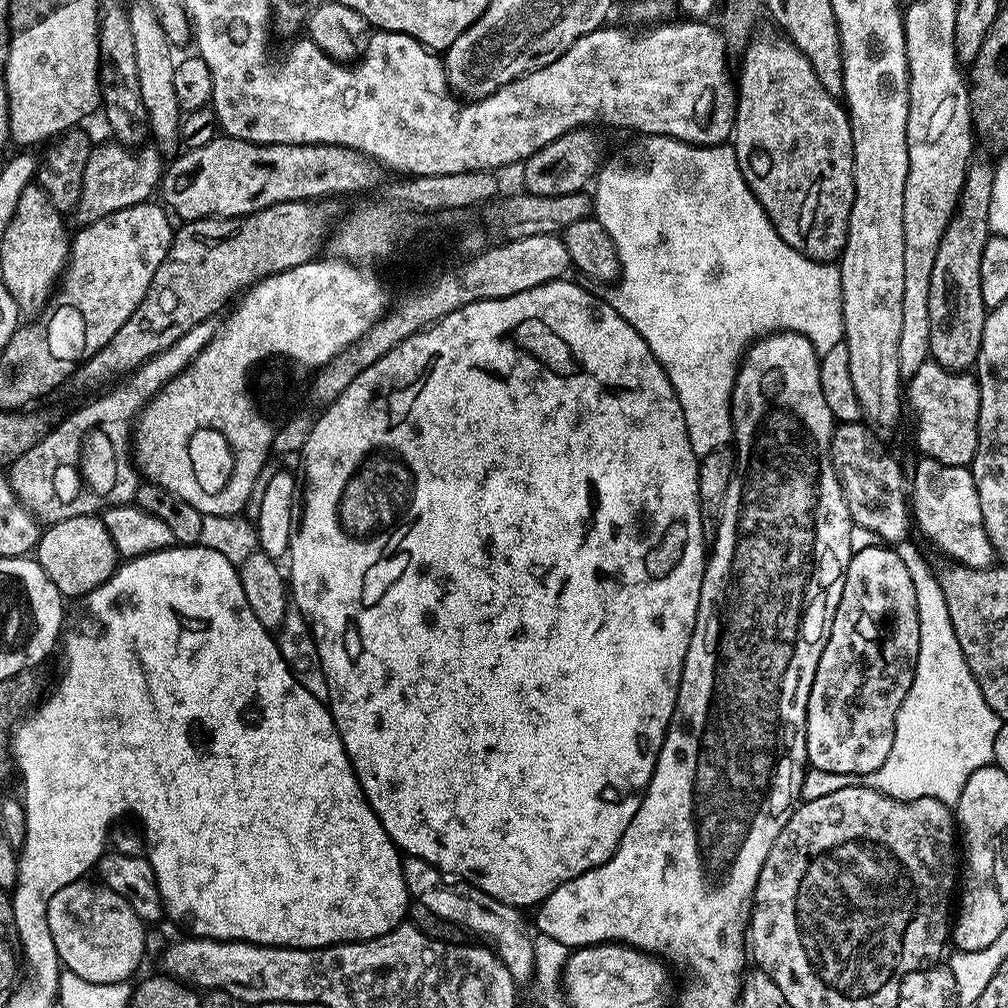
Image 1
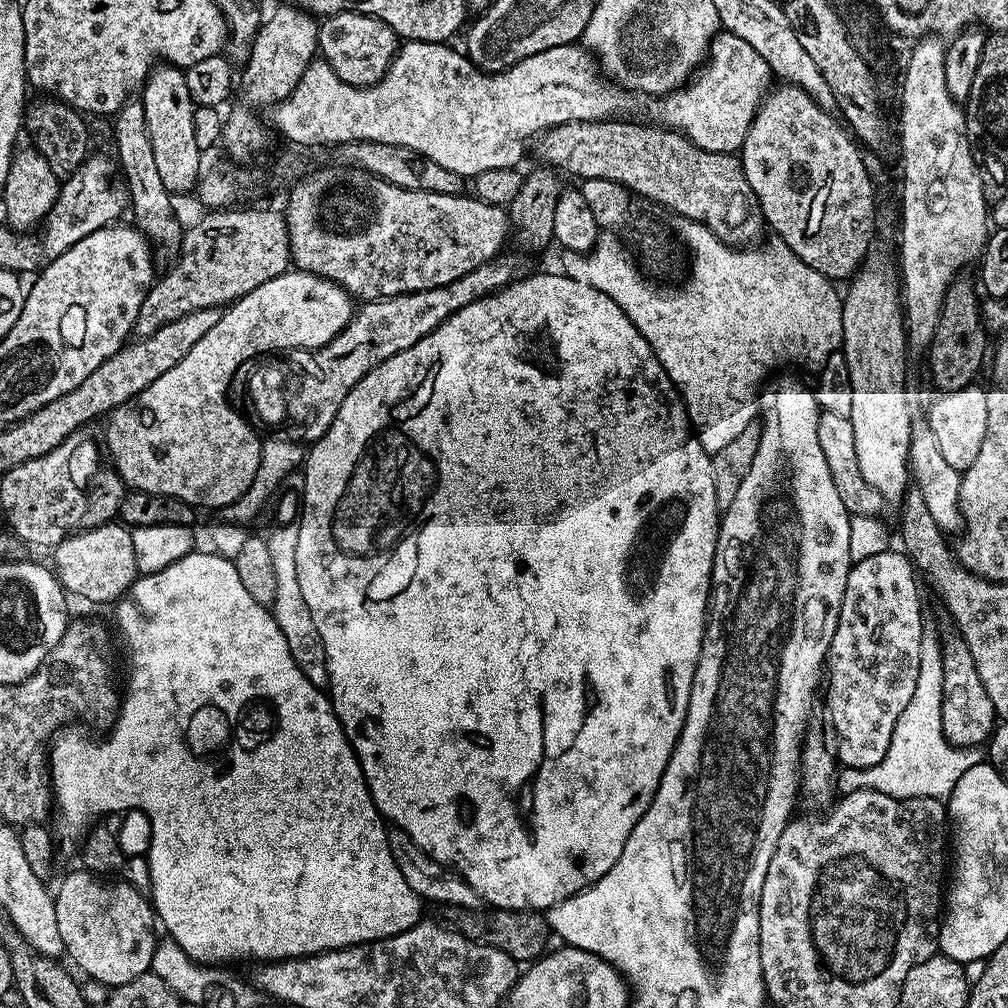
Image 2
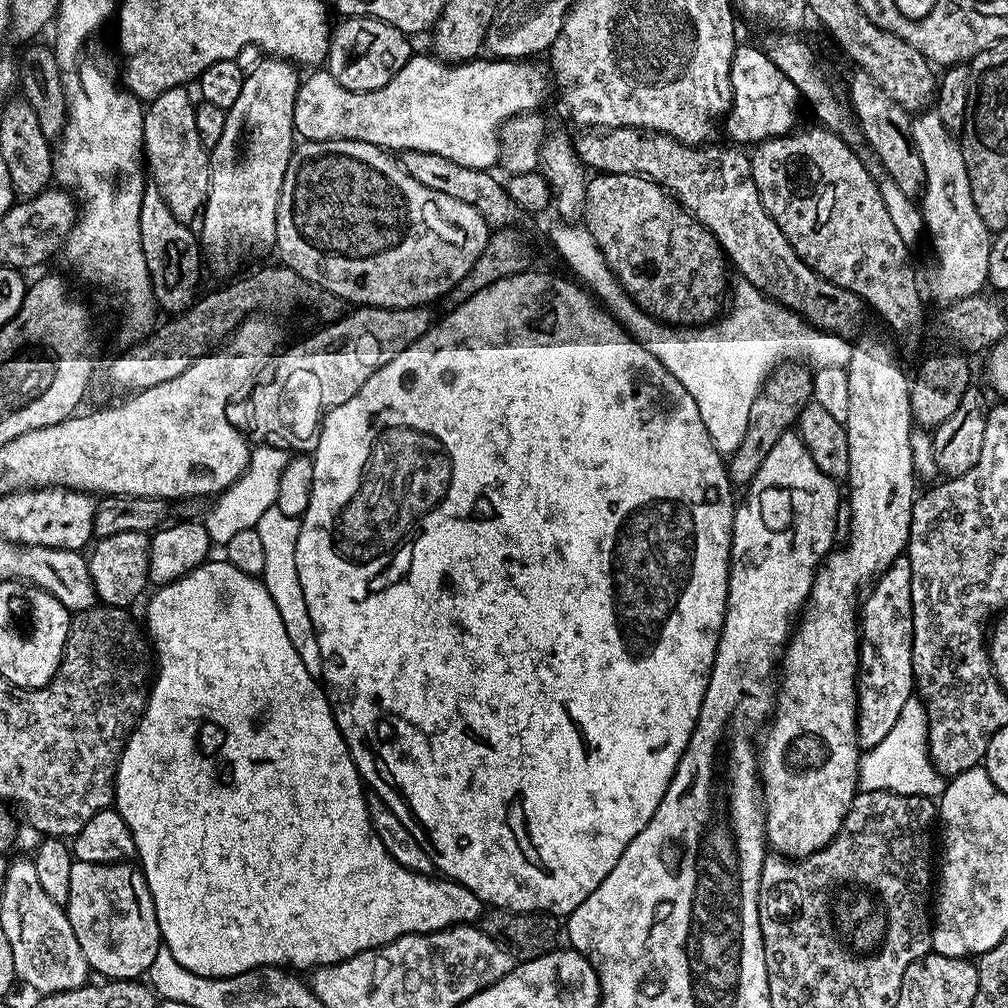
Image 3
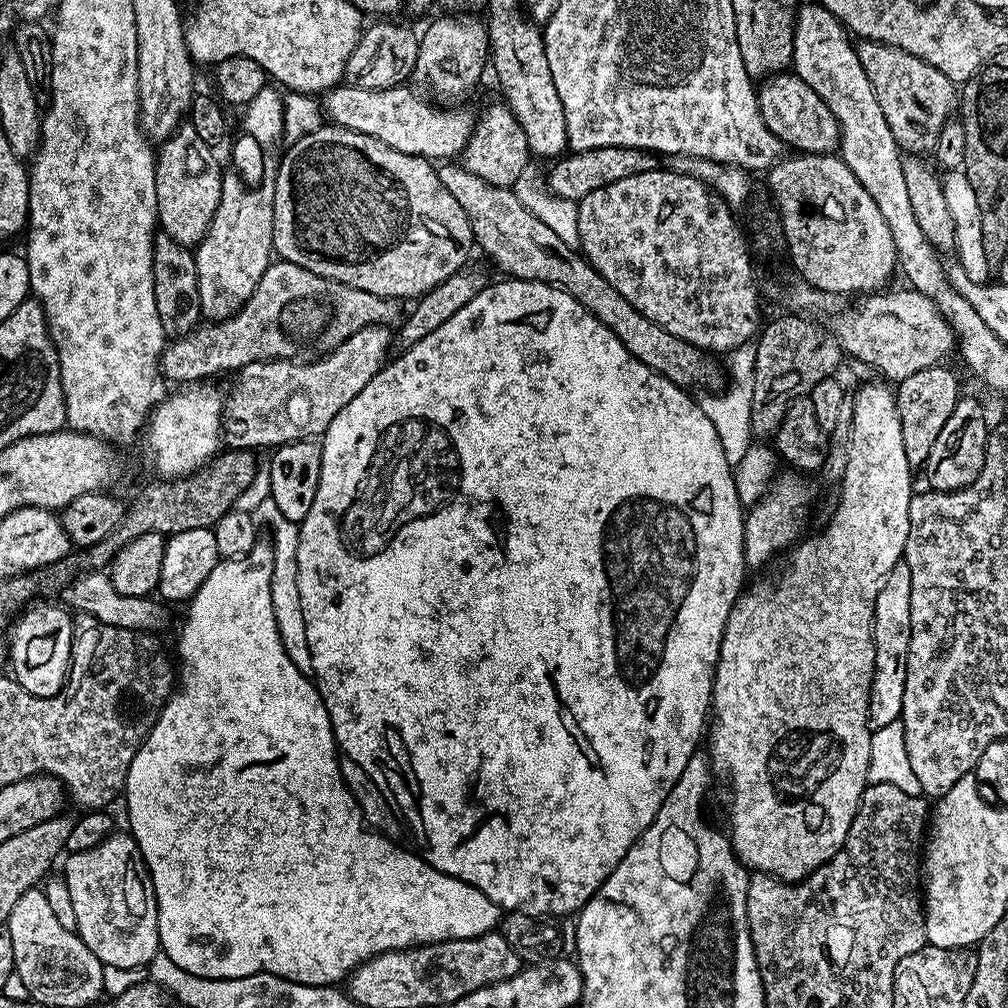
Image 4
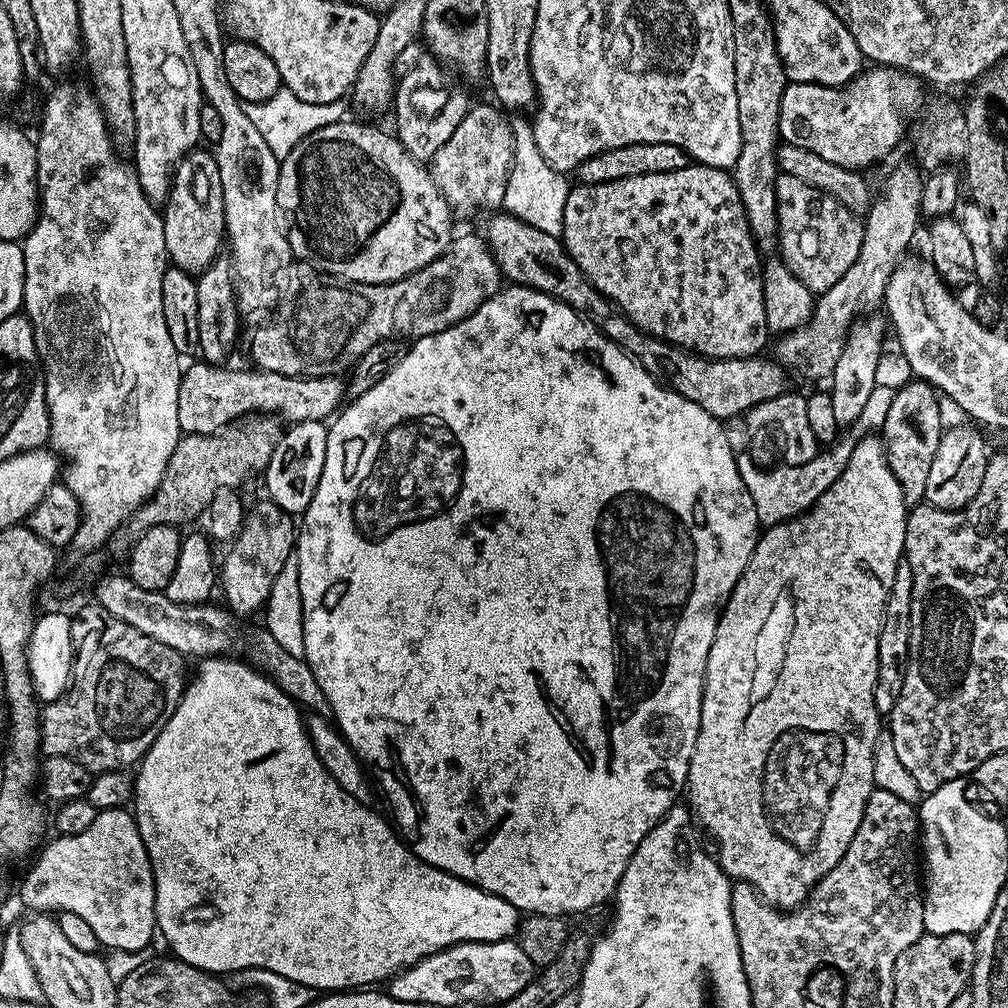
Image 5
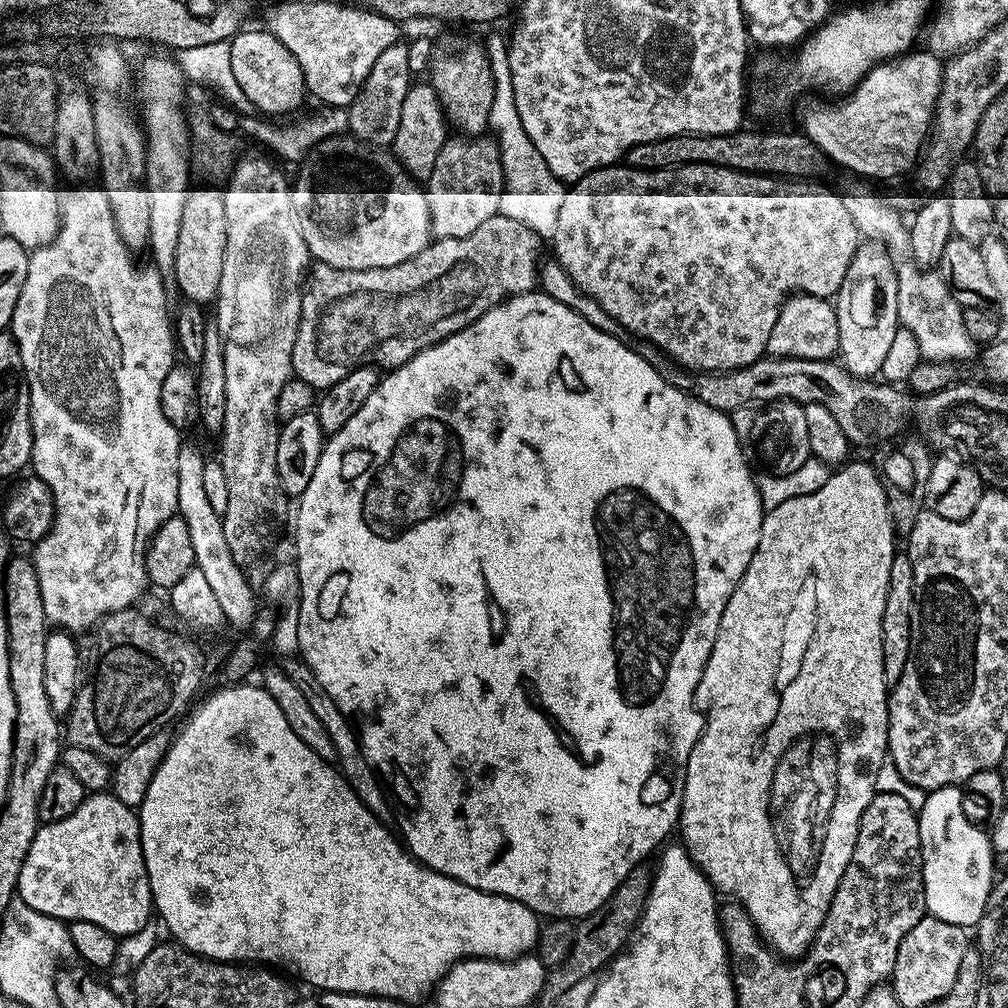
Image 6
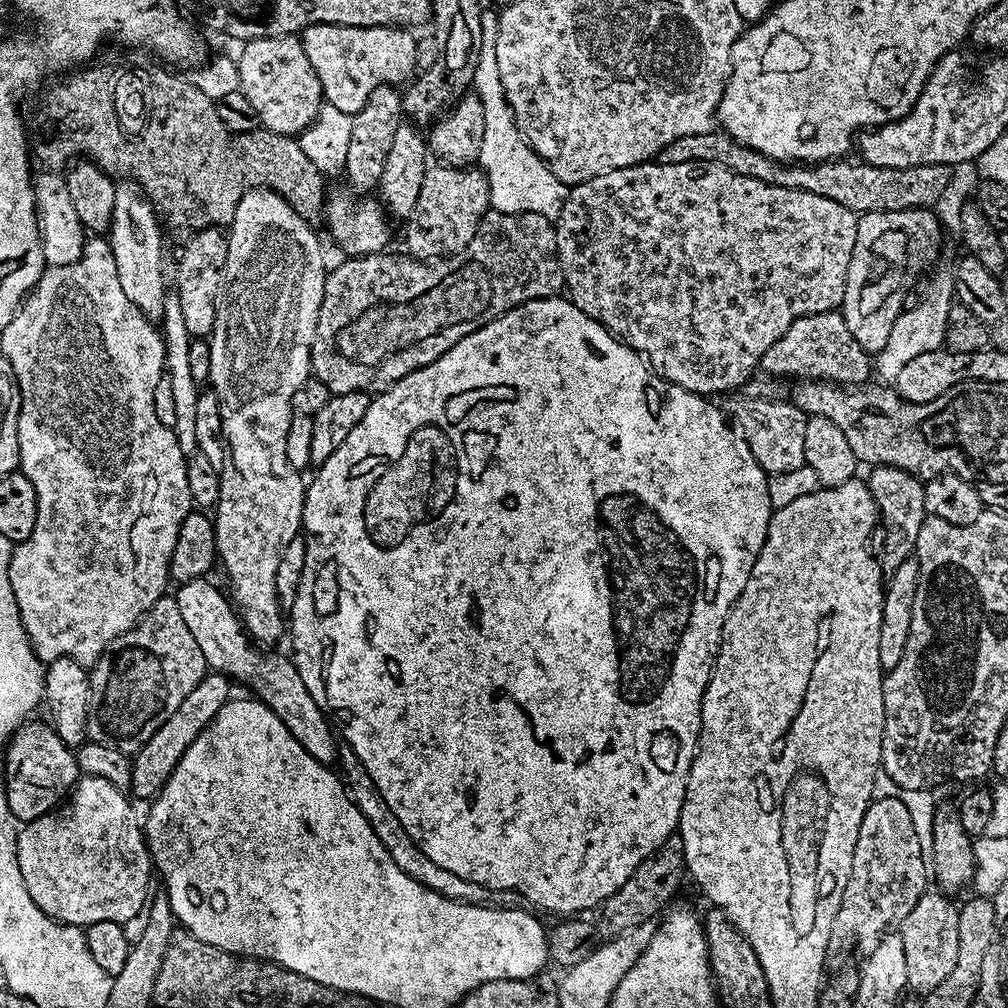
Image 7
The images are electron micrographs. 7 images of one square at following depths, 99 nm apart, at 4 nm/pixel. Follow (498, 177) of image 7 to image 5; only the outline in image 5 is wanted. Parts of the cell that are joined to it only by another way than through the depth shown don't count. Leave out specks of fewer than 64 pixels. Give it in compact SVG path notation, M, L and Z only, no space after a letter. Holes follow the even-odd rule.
M527 119L512 120L512 137L512 169L508 172L503 211L509 216L517 216L519 220L538 230L543 230L545 234L560 236L564 231L564 211L570 191L570 184L564 181L567 180L565 173L554 171L550 162L542 158L538 142L534 142L531 123Z

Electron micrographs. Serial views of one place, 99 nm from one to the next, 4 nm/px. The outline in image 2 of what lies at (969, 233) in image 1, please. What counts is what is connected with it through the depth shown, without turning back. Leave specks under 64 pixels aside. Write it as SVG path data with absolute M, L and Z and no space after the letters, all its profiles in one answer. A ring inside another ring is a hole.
M953 279L946 290L944 305L940 308L940 316L936 319L936 326L926 349L928 364L932 367L932 380L940 392L962 390L977 379L976 371L986 364L984 347L988 340L984 337L986 329L982 323L982 304L979 299L976 301L977 289L974 284L972 289L970 281L960 279Z

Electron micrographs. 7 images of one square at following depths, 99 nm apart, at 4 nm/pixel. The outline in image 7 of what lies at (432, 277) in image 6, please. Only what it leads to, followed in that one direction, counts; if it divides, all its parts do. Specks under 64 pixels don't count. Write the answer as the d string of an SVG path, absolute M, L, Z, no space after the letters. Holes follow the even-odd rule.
M489 210L485 212L480 224L476 227L474 238L463 248L457 248L455 252L437 258L431 262L421 262L412 259L407 254L391 256L391 251L375 252L373 256L354 256L345 259L345 264L340 264L336 269L327 273L324 282L324 301L320 307L320 317L316 323L316 336L312 339L312 372L334 394L348 394L350 392L362 392L362 380L368 370L368 393L379 394L388 389L391 384L396 384L406 374L434 362L442 354L449 352L462 338L474 334L482 326L486 326L490 321L497 320L504 312L509 312L511 308L516 308L520 304L525 304L531 300L547 300L556 298L565 291L564 271L558 258L556 249L556 225L542 214L533 212L497 212Z

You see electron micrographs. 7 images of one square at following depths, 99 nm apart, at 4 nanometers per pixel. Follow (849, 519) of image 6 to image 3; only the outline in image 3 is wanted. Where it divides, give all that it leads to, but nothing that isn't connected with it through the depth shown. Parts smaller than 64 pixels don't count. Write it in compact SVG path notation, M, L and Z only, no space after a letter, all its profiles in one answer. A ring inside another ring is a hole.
M863 336L859 337L860 341L855 341L847 366L850 414L846 427L850 462L846 487L848 508L852 511L848 545L829 552L816 569L812 593L784 650L774 715L767 725L769 728L764 736L764 745L761 743L758 748L758 775L764 801L764 835L773 853L789 858L809 856L827 846L838 834L844 815L848 813L852 799L857 794L862 755L856 735L856 674L860 671L858 609L862 603L860 588L867 589L907 549L912 501L918 492L918 477L911 462L910 450L914 421L910 406L909 373L900 369L895 354L878 337Z

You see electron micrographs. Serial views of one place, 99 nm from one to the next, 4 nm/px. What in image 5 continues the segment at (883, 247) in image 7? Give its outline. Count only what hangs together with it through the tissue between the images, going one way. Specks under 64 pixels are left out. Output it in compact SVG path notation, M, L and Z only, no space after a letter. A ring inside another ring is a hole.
M868 314L857 319L848 331L848 341L844 343L838 366L834 366L830 377L830 395L837 426L855 425L865 415L863 412L867 410L868 403L876 392L876 371L880 368L880 351L884 348L884 328L886 332L886 320L883 315Z

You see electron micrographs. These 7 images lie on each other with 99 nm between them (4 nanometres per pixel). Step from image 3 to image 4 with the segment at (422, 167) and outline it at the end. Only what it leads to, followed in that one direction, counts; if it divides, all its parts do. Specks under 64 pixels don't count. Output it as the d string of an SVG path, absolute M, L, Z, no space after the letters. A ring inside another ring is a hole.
M460 162L441 163L436 169L436 174L438 182L442 182L442 186L446 186L446 190L450 190L450 194L454 194L454 198L458 198L458 206L462 206L462 210L466 210L466 218L472 227L475 247L479 251L481 248L504 271L501 273L505 277L513 280L542 282L555 288L561 288L563 292L570 294L570 298L574 298L582 306L586 306L586 310L590 314L594 314L594 318L598 318L598 322L602 322L602 326L606 326L610 330L610 334L614 334L614 338L618 338L618 342L622 342L622 346L626 346L628 353L634 358L638 358L638 362L642 362L650 370L662 374L670 382L674 382L685 390L715 389L712 387L720 380L720 368L715 364L713 355L705 352L703 348L678 338L675 334L670 334L670 330L662 330L662 326L658 326L658 322L650 322L650 318L646 318L646 314L638 314L638 310L634 310L634 306L630 306L630 302L626 302L626 298L622 298L622 294L618 294L618 290L614 290L614 286L610 286L610 282L606 282L606 278L602 278L602 274L598 274L598 270L594 270L590 261L584 259L577 249L566 246L566 242L562 242L562 238L558 238L558 234L554 234L554 230L550 230L550 226L546 226L546 222L542 222L542 218L534 218L534 214L530 214L530 210L526 210L526 206L522 206L522 202L512 188L494 186L490 182L478 178L476 174L470 174L470 170L466 170L463 163Z

